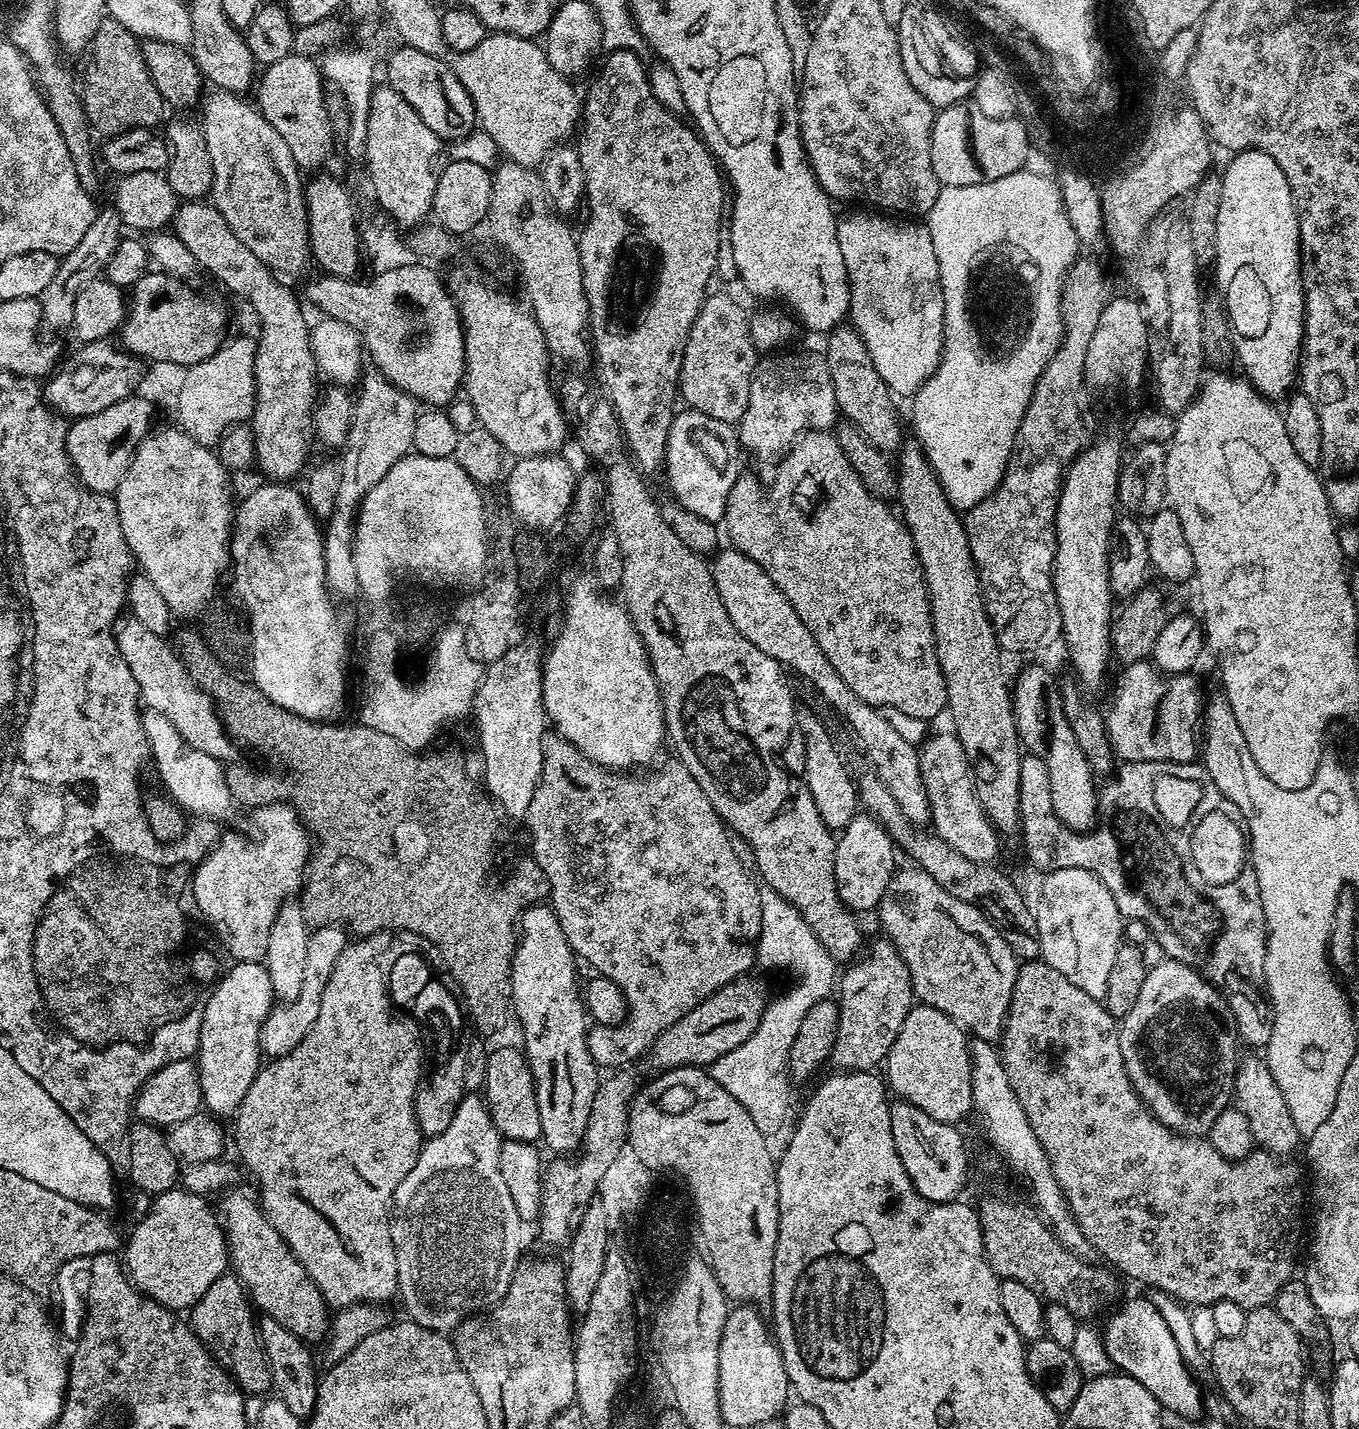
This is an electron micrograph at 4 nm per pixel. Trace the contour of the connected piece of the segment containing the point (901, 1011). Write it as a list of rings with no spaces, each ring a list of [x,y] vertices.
[[[879,939],[871,946],[862,960],[857,959],[852,965],[848,966],[850,967],[848,972],[841,975],[838,984],[838,994],[840,992],[840,996],[838,995],[840,1005],[839,1032],[836,1035],[829,1061],[831,1067],[834,1066],[833,1069],[839,1071],[869,1072],[876,1069],[875,1067],[879,1063],[881,1065],[893,1048],[893,1044],[905,1024],[909,1010],[914,1007],[916,999],[909,968],[890,940]]]

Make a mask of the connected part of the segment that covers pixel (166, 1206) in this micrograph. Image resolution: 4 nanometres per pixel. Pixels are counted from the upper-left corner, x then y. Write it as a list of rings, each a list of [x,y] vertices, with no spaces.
[[[180,1186],[159,1193],[153,1199],[150,1214],[135,1221],[136,1229],[128,1245],[127,1240],[123,1245],[122,1260],[137,1290],[177,1314],[198,1303],[202,1294],[230,1268],[226,1229],[207,1202],[203,1195],[187,1192]]]

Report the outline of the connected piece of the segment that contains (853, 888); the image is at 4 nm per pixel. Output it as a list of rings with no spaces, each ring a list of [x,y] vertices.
[[[857,814],[836,841],[836,885],[845,904],[857,914],[879,909],[897,871],[897,845],[875,815]]]

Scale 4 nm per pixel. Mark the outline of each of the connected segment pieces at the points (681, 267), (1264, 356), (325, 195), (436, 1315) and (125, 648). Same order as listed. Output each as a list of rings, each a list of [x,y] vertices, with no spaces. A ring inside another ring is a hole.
[[[618,49],[607,53],[608,61],[604,69],[592,80],[588,88],[588,96],[582,100],[582,131],[578,142],[581,166],[584,167],[586,204],[588,202],[588,221],[584,224],[584,233],[578,236],[580,246],[580,265],[584,271],[584,293],[588,296],[588,321],[590,323],[590,340],[594,345],[594,360],[600,367],[600,380],[608,387],[607,399],[616,409],[616,417],[620,419],[620,426],[629,449],[636,451],[635,459],[641,465],[651,460],[663,461],[664,452],[668,448],[668,431],[672,425],[676,400],[678,404],[678,385],[680,371],[684,361],[684,348],[688,345],[688,336],[692,333],[692,326],[696,322],[696,315],[700,312],[700,305],[708,299],[712,284],[712,275],[716,276],[720,267],[720,231],[726,228],[726,180],[722,169],[712,154],[711,148],[704,143],[703,136],[691,123],[685,121],[666,110],[658,98],[654,98],[649,80],[649,69],[640,61],[641,53],[633,50]]]
[[[1237,152],[1231,157],[1228,169],[1222,172],[1224,182],[1222,184],[1222,207],[1218,209],[1218,238],[1216,239],[1216,284],[1220,287],[1222,303],[1228,311],[1228,321],[1231,331],[1235,336],[1235,359],[1244,367],[1243,375],[1248,383],[1256,387],[1269,400],[1279,401],[1279,396],[1284,396],[1292,388],[1292,383],[1297,383],[1298,369],[1302,364],[1302,345],[1304,342],[1304,281],[1302,279],[1302,249],[1300,246],[1300,217],[1296,215],[1296,204],[1292,200],[1292,191],[1286,182],[1286,174],[1265,152]]]
[[[316,174],[312,181],[310,179],[306,184],[306,193],[307,193],[307,206],[308,206],[308,228],[309,228],[309,242],[311,244],[311,259],[317,264],[320,263],[324,267],[323,271],[329,276],[347,276],[349,278],[355,277],[356,272],[360,268],[360,260],[362,262],[362,228],[359,228],[356,225],[356,204],[352,201],[352,196],[348,193],[348,188],[339,180],[336,176],[320,176],[324,174]]]
[[[465,1095],[450,1126],[442,1134],[423,1141],[414,1170],[406,1174],[392,1195],[390,1230],[398,1266],[398,1296],[402,1298],[405,1315],[423,1328],[446,1334],[455,1331],[462,1321],[487,1311],[505,1296],[523,1257],[526,1224],[502,1178],[501,1143],[487,1103],[479,1095]]]
[[[131,618],[125,619],[115,629],[115,634],[118,650],[132,671],[132,680],[138,682],[141,701],[149,709],[166,714],[166,718],[178,726],[186,743],[210,754],[215,760],[229,762],[234,759],[237,745],[221,719],[216,701],[192,679],[177,649],[165,637],[150,634],[142,622]]]

